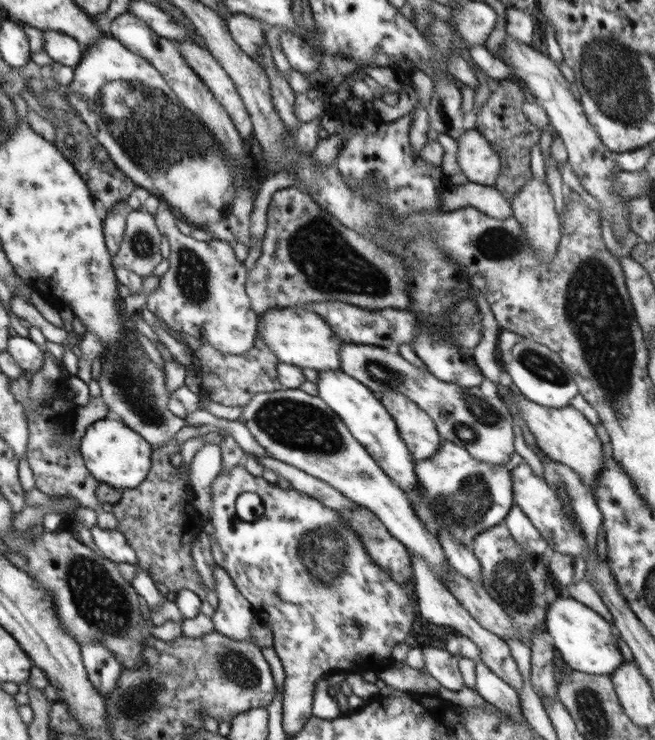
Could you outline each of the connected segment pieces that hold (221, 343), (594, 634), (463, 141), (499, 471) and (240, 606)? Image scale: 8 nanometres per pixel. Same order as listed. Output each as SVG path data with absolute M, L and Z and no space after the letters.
M160 228L162 236L167 237L170 244L168 271L161 276L158 287L148 295L147 308L160 317L169 330L186 333L198 338L203 344L211 344L224 354L245 354L253 347L258 326L257 314L245 291L247 269L238 262L232 244L211 238L198 241L191 236L184 236L178 228Z
M559 595L547 608L545 620L547 632L554 640L553 645L570 669L592 675L612 675L625 662L617 641L618 632L614 624L608 622L600 613L592 610L574 598Z
M466 129L457 138L457 160L464 176L478 185L494 187L500 172L500 157L486 137Z
M442 440L439 449L429 459L416 461L414 471L421 486L419 495L411 500L416 516L432 534L439 534L441 528L466 547L470 547L476 535L492 526L504 524L506 516L513 507L511 467L508 464L484 463L470 456L465 448L455 445L452 441Z
M214 565L213 577L219 602L211 616L215 630L229 639L255 644L250 636L251 622L256 619L252 605L236 588L225 568Z

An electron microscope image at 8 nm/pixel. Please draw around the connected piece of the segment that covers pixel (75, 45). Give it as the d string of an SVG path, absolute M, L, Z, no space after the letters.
M45 30L43 35L43 50L54 62L73 68L80 62L85 46L75 38L55 30Z

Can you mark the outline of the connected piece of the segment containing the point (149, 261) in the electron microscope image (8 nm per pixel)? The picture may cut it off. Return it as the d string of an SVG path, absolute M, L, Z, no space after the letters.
M146 210L130 212L119 252L111 258L114 268L124 267L141 277L154 274L163 260L161 238L154 215Z

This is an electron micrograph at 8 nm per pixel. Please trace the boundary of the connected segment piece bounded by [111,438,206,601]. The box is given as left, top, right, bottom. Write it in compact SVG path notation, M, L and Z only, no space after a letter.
M172 438L153 451L151 468L147 477L135 489L123 489L121 499L112 507L112 514L118 519L117 530L130 543L137 554L137 564L153 578L162 582L172 593L182 589L195 592L202 601L206 600L206 592L202 588L199 572L196 570L191 544L203 531L204 521L195 505L194 494L189 486L190 466L175 468L170 455L180 453L181 445Z

